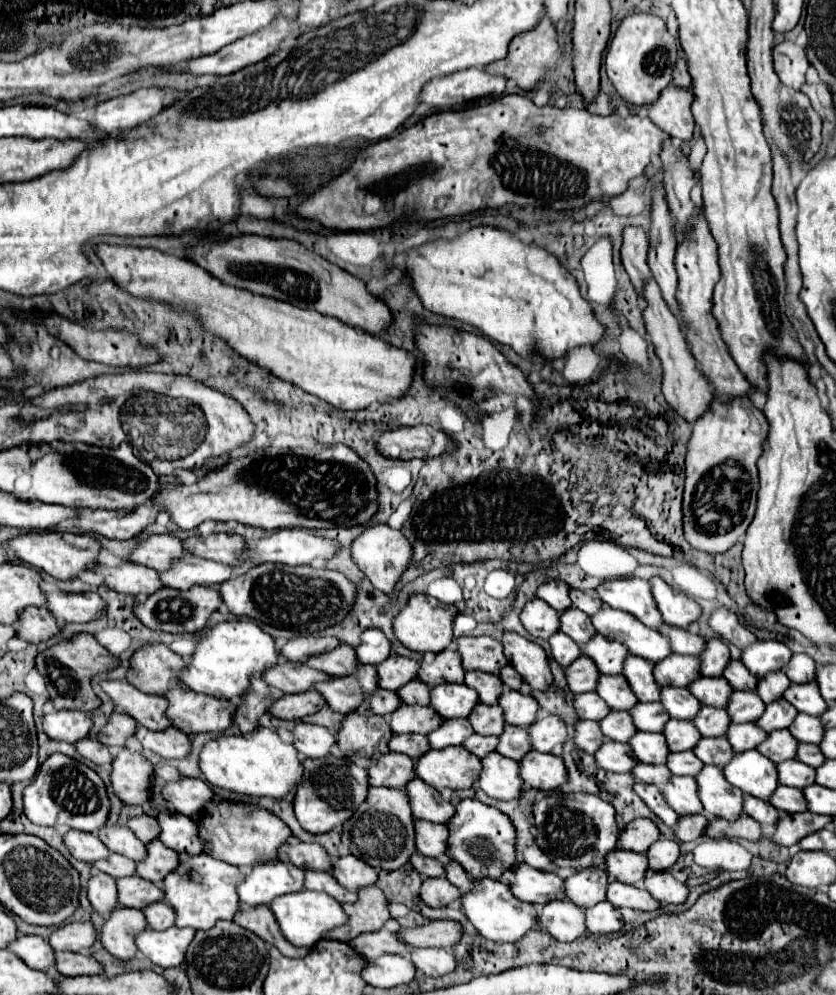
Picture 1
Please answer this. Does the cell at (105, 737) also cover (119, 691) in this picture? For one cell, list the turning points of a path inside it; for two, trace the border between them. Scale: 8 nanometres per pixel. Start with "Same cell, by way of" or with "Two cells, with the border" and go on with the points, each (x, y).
Two cells, with the border (115, 710), (119, 712), (124, 712), (125, 714), (132, 716), (138, 722), (138, 725)

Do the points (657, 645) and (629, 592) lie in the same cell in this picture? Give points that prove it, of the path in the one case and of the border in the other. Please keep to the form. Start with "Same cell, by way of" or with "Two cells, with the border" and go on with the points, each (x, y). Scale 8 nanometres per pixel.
Two cells, with the border (606, 605), (632, 614), (643, 622), (645, 626), (659, 629)

